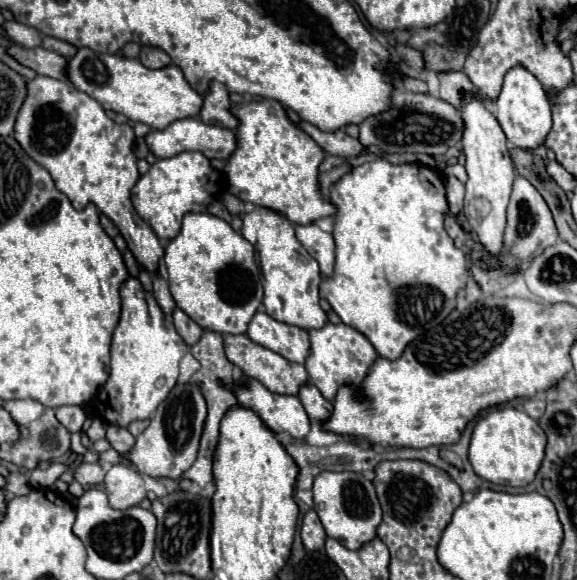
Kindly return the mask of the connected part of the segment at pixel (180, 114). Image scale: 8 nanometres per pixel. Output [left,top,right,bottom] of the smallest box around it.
[66,47,202,129]

